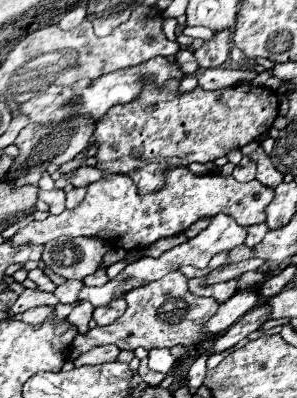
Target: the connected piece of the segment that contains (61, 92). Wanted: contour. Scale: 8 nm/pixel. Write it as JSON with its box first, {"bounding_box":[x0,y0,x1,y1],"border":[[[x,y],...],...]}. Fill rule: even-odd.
{"bounding_box":[19,56,187,122],"border":[[[155,56],[139,66],[133,66],[133,68],[127,68],[127,70],[115,70],[115,72],[109,72],[109,74],[103,74],[95,80],[79,80],[71,86],[49,86],[47,90],[35,94],[31,100],[23,102],[19,112],[29,116],[31,122],[61,122],[61,120],[69,120],[77,114],[87,114],[87,116],[93,116],[93,118],[101,118],[111,106],[115,104],[127,104],[131,100],[135,100],[143,86],[155,86],[155,88],[163,88],[163,84],[167,80],[183,80],[187,78],[187,74],[183,74],[179,70],[179,64],[177,62],[169,62],[167,58],[163,56]]]}

